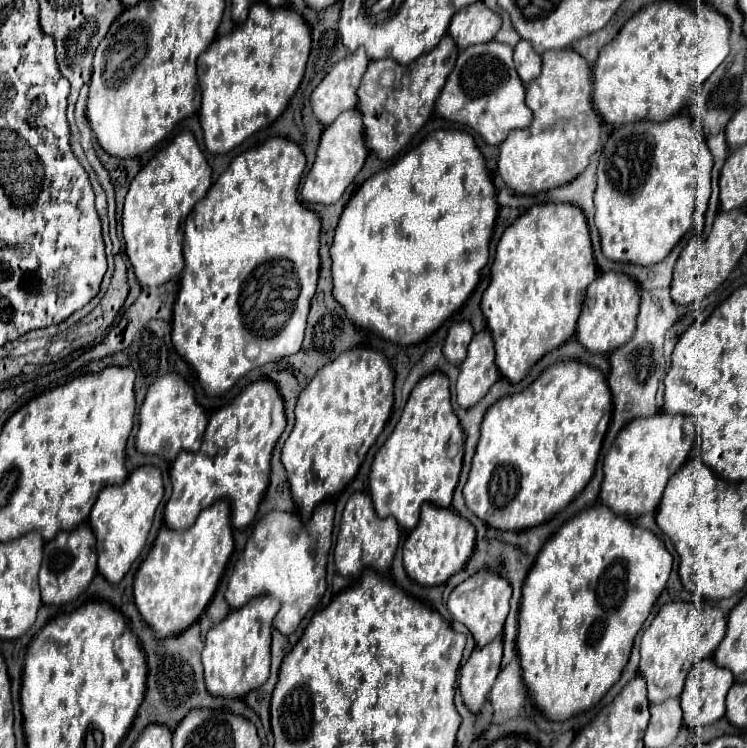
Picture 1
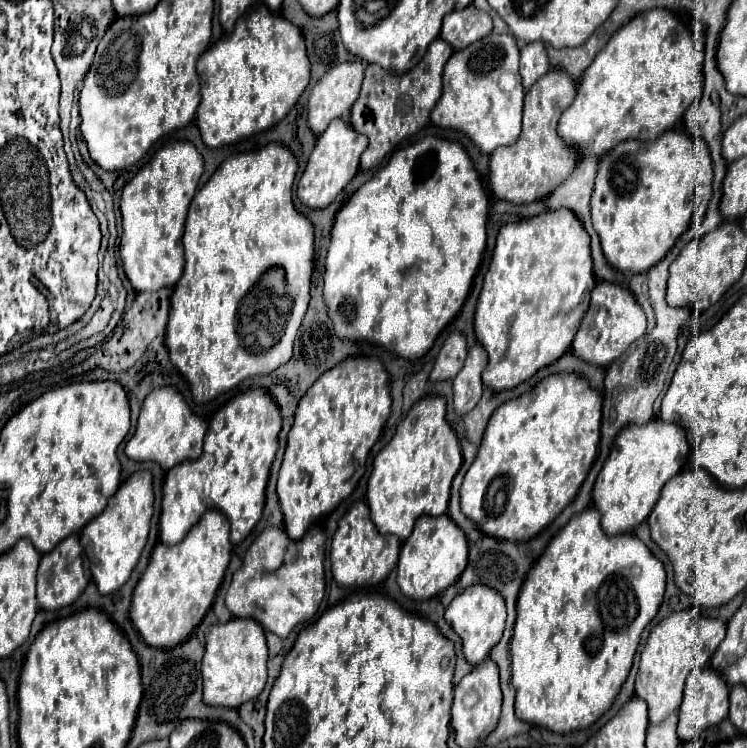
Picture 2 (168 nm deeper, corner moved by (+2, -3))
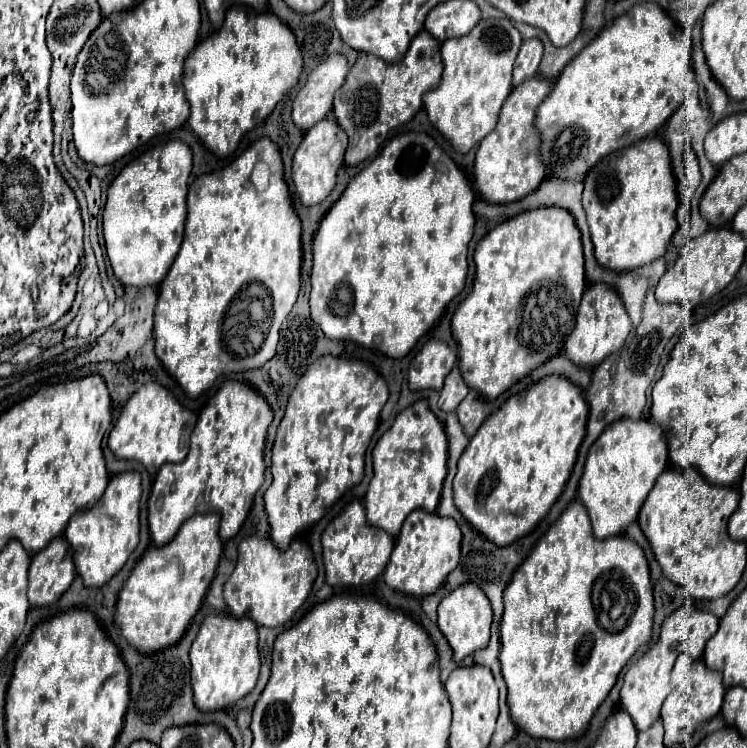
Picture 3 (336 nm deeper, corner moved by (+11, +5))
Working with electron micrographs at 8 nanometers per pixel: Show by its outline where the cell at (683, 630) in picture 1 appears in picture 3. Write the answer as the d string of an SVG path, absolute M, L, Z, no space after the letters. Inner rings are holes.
M684 604L666 618L664 626L662 626L662 634L656 646L652 646L634 666L628 668L628 672L624 674L624 686L620 690L620 706L622 710L626 710L632 720L634 726L638 730L646 730L650 728L658 716L660 716L660 706L664 702L664 698L668 696L668 686L670 686L670 672L672 666L676 662L676 658L682 652L690 652L690 654L698 654L704 652L706 642L716 634L718 630L718 618L710 612L702 612L693 604Z

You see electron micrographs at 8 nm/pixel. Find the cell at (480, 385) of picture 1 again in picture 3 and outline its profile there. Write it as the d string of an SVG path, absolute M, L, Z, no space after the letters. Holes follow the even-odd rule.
M454 366L454 370L448 374L448 378L446 378L446 382L444 382L444 388L442 388L442 392L440 392L438 406L440 406L444 412L454 412L468 392L470 392L470 388L468 388L466 382L460 378L458 366Z

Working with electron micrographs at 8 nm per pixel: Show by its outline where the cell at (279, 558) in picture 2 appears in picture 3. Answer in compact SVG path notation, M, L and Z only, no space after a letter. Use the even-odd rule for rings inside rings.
M250 536L238 546L238 562L224 586L224 602L228 604L232 616L248 616L258 626L282 626L308 598L312 584L316 580L316 564L308 544L302 540L292 540L288 550L280 552L270 540Z

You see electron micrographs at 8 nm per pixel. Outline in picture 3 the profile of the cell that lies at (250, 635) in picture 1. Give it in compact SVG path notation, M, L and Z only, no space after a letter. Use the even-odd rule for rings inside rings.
M206 616L198 636L190 648L190 680L194 690L194 704L200 712L224 710L236 700L244 698L258 680L260 654L258 654L258 628L248 618L232 616Z

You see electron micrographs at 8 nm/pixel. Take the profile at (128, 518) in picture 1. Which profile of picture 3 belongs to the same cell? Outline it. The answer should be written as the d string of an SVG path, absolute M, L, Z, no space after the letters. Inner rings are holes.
M122 472L110 478L104 498L96 502L90 510L80 510L72 516L68 530L64 532L70 548L76 572L80 574L84 586L104 586L118 570L126 564L128 556L140 542L138 536L138 506L140 506L140 474Z

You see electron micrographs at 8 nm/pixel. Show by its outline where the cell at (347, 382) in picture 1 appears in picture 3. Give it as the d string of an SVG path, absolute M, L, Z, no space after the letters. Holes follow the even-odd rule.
M324 356L308 366L304 378L300 378L296 390L290 394L286 414L278 426L276 442L272 448L274 480L264 494L264 504L268 504L270 540L274 546L278 546L278 550L286 550L288 544L304 530L308 530L308 526L314 526L348 488L362 482L366 448L378 426L378 416L386 400L388 386L384 378L360 360Z

